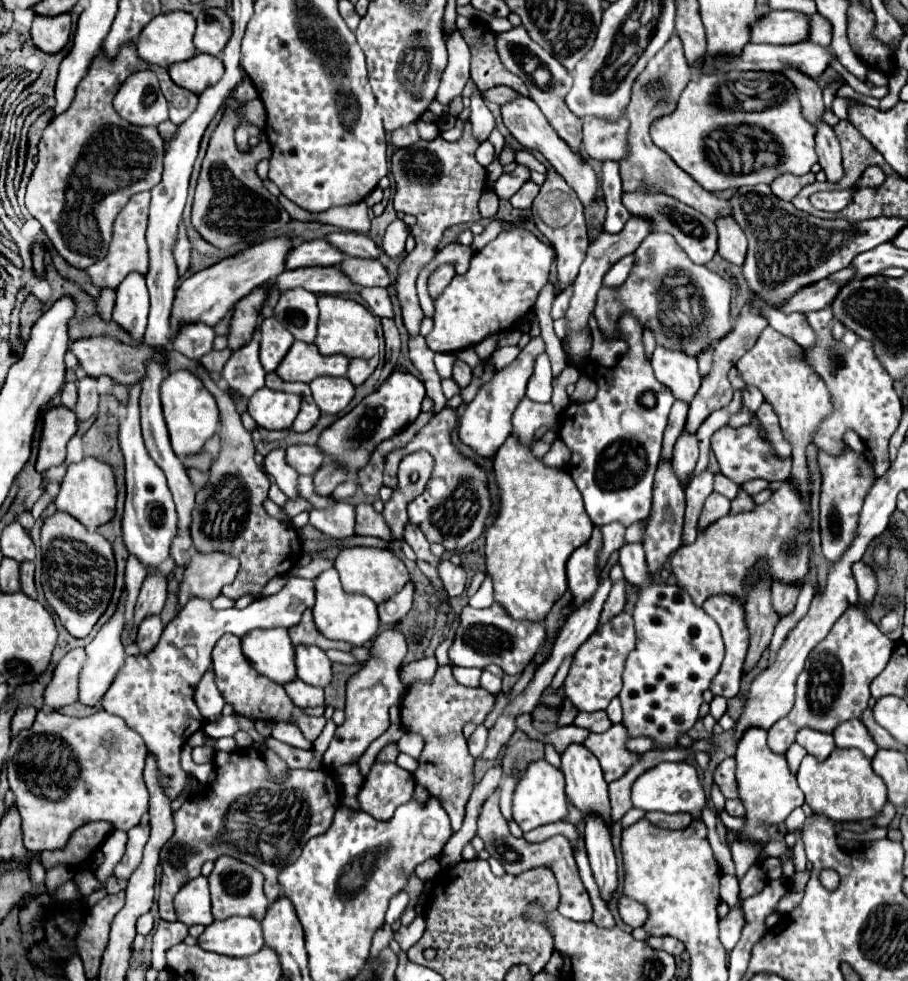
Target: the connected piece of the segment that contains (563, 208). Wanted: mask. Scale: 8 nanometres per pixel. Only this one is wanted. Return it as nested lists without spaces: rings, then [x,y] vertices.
[[[547,170],[545,172],[545,182],[541,186],[541,192],[533,200],[531,210],[533,210],[533,220],[535,220],[537,228],[543,232],[543,236],[555,248],[557,272],[559,272],[557,290],[561,292],[563,288],[567,288],[577,278],[579,266],[581,266],[581,262],[585,258],[585,252],[587,252],[587,246],[589,246],[583,206],[581,206],[577,194],[571,190],[571,186],[567,186],[567,182],[563,182],[563,178],[559,178],[559,174],[555,174],[555,170]]]

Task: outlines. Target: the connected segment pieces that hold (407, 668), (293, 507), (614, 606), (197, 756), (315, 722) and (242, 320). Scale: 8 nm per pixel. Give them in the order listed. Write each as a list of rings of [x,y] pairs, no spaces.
[[[427,656],[427,658],[421,658],[421,660],[415,660],[415,662],[409,662],[409,664],[403,664],[399,674],[401,674],[401,682],[405,686],[405,690],[415,682],[415,680],[421,680],[421,682],[431,682],[433,676],[435,676],[435,668],[437,668],[437,662],[435,658]]]
[[[299,498],[299,500],[289,500],[289,502],[283,506],[283,510],[289,512],[291,516],[295,516],[295,514],[299,514],[301,510],[311,510],[311,504],[307,504],[303,498]]]
[[[619,580],[613,584],[611,594],[603,606],[603,614],[599,618],[599,626],[605,626],[615,614],[619,614],[625,608],[625,580]]]
[[[197,746],[197,748],[193,748],[193,762],[195,764],[205,764],[211,758],[213,758],[213,748],[209,748],[209,746]]]
[[[293,710],[293,714],[291,714],[291,720],[297,722],[297,726],[301,728],[303,736],[305,736],[309,742],[313,742],[313,740],[321,734],[321,730],[323,730],[323,726],[325,726],[325,718],[323,718],[323,716],[321,716],[321,718],[313,718],[313,716],[305,716],[305,714],[301,714],[301,712],[295,712],[295,710]]]
[[[257,288],[235,306],[235,314],[231,320],[231,330],[229,330],[229,344],[227,344],[231,350],[241,348],[247,340],[253,338],[251,334],[257,326],[257,316],[259,316],[263,300],[265,300],[265,292]]]

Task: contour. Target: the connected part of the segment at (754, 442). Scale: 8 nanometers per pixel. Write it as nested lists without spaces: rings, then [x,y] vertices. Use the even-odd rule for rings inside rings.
[[[749,424],[741,426],[741,428],[725,426],[713,434],[711,449],[719,460],[721,472],[727,478],[731,478],[735,484],[743,484],[753,478],[765,478],[769,482],[777,482],[777,480],[787,480],[791,474],[791,458],[785,458],[785,460],[777,458],[773,454],[771,446],[761,436],[761,430],[757,426],[749,426]]]

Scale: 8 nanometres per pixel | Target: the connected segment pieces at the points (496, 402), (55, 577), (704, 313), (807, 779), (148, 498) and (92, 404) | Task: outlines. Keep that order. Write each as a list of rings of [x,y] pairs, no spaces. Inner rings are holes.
[[[535,336],[529,340],[529,344],[521,350],[521,354],[503,370],[495,370],[493,378],[481,386],[481,390],[477,392],[477,396],[469,402],[469,406],[465,408],[465,414],[459,420],[459,436],[465,444],[469,444],[479,456],[493,456],[499,446],[509,438],[511,434],[511,416],[515,406],[519,404],[519,400],[525,394],[525,386],[527,380],[533,374],[533,366],[535,366],[535,358],[539,354],[545,352],[545,342],[541,336]]]
[[[55,512],[45,518],[41,528],[41,552],[43,552],[43,592],[51,608],[57,612],[61,624],[75,638],[83,638],[91,632],[93,624],[105,612],[113,586],[115,586],[115,558],[111,544],[97,532],[87,530],[71,514]]]
[[[649,234],[635,250],[635,264],[625,284],[615,290],[599,290],[595,318],[603,336],[615,338],[617,318],[621,312],[631,310],[643,326],[653,328],[657,344],[673,350],[685,350],[687,354],[697,356],[713,340],[731,332],[733,324],[729,318],[729,298],[729,284],[709,268],[693,264],[669,234]]]
[[[835,748],[831,756],[823,762],[817,762],[813,756],[807,754],[797,772],[797,782],[811,810],[815,814],[827,816],[837,824],[875,818],[887,802],[887,788],[883,780],[871,770],[871,760],[867,760],[855,748],[851,750]]]
[[[135,384],[131,388],[127,416],[119,424],[119,444],[125,456],[125,486],[127,486],[121,528],[123,528],[123,542],[127,546],[127,552],[147,568],[147,566],[159,566],[169,558],[171,538],[175,538],[177,534],[177,514],[167,480],[163,478],[163,470],[155,466],[155,460],[151,460],[151,456],[147,454],[147,448],[141,438],[139,390],[141,384]]]
[[[83,376],[81,380],[77,380],[77,388],[79,388],[79,400],[77,400],[77,406],[73,410],[81,420],[91,418],[97,412],[97,404],[99,404],[97,378]]]

